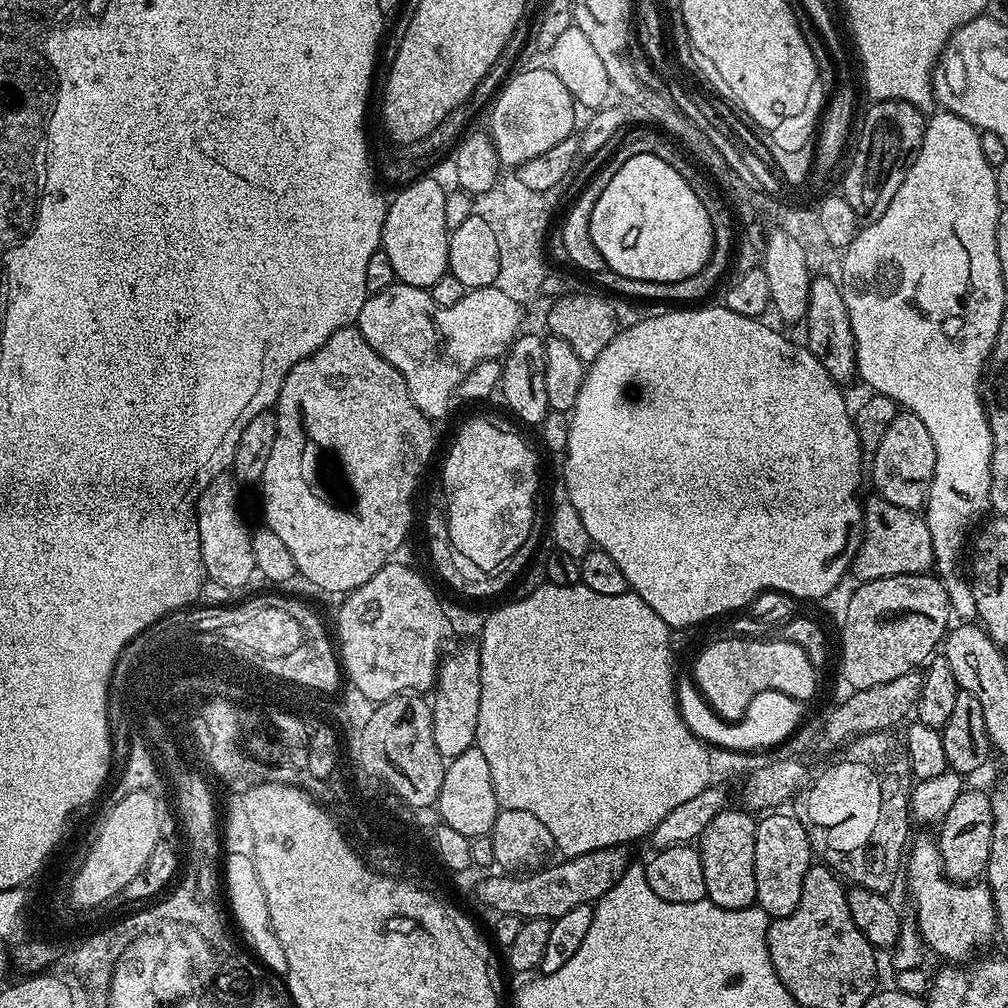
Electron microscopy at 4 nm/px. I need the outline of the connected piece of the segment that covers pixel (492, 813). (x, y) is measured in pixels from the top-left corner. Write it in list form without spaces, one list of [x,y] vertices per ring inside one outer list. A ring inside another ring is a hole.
[[[470,747],[447,761],[442,778],[442,790],[438,794],[435,807],[440,808],[439,819],[458,830],[458,834],[473,838],[491,833],[501,807],[496,800],[494,778],[490,778],[490,766],[486,763],[486,757],[480,748]]]

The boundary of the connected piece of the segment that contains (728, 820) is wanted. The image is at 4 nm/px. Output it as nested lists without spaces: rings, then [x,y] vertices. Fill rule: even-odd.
[[[729,806],[714,814],[710,826],[702,830],[698,847],[702,875],[706,878],[706,897],[726,910],[750,908],[756,904],[754,882],[754,838],[757,817],[743,807]]]

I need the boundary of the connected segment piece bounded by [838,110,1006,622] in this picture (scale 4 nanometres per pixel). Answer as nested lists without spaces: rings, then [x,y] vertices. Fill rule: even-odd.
[[[936,110],[931,115],[927,117],[924,125],[922,150],[918,150],[918,158],[910,166],[902,186],[898,186],[898,194],[894,194],[890,206],[886,206],[886,214],[882,214],[882,218],[871,221],[867,226],[861,227],[853,235],[850,246],[843,253],[838,264],[838,283],[842,298],[846,302],[846,310],[850,314],[850,326],[854,330],[856,371],[859,379],[861,381],[864,379],[873,388],[871,389],[873,393],[892,399],[901,409],[913,412],[918,418],[922,418],[926,430],[930,430],[930,438],[934,438],[934,454],[936,455],[934,482],[930,486],[926,505],[930,538],[934,542],[936,558],[934,568],[943,577],[951,615],[960,616],[956,618],[964,622],[972,622],[977,619],[977,614],[969,577],[964,574],[963,576],[952,575],[955,574],[956,563],[959,562],[960,555],[964,552],[964,543],[966,545],[969,543],[974,529],[985,519],[990,508],[988,499],[990,498],[990,478],[992,477],[992,431],[988,425],[986,404],[982,399],[982,377],[986,372],[988,358],[992,355],[994,342],[998,338],[998,326],[1002,326],[1002,318],[1006,314],[1006,308],[1004,308],[1006,289],[1002,286],[1002,266],[998,266],[998,242],[996,241],[998,214],[1002,205],[996,189],[996,170],[990,166],[990,162],[986,162],[986,157],[982,155],[982,142],[976,125],[966,122],[966,118],[958,118],[958,114],[953,112]]]

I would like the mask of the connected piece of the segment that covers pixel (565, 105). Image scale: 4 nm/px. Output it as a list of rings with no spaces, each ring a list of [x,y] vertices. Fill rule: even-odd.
[[[551,67],[528,68],[520,72],[500,92],[492,108],[490,135],[501,165],[519,166],[538,154],[546,154],[550,146],[558,146],[573,135],[578,105],[570,90],[558,79]]]

